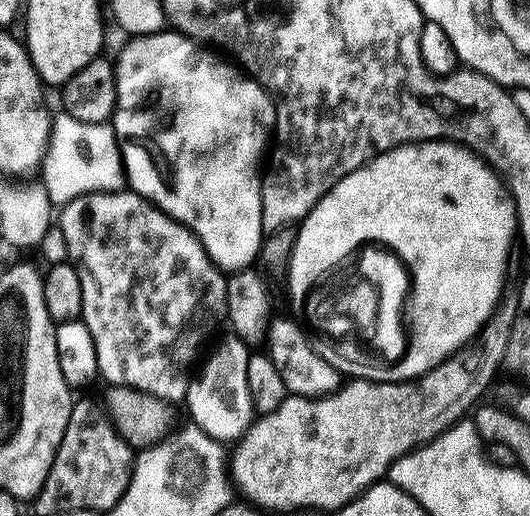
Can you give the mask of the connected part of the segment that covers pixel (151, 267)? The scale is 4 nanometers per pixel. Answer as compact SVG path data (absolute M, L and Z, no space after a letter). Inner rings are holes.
M106 192L102 200L104 216L64 216L58 220L62 234L66 234L68 259L75 264L82 282L82 322L90 330L90 338L94 338L99 375L105 376L109 385L135 388L156 396L162 392L162 370L193 371L194 365L188 358L174 356L172 350L198 354L192 348L158 348L158 342L164 340L162 328L164 332L176 330L192 310L223 321L228 314L228 280L189 228L137 192Z

